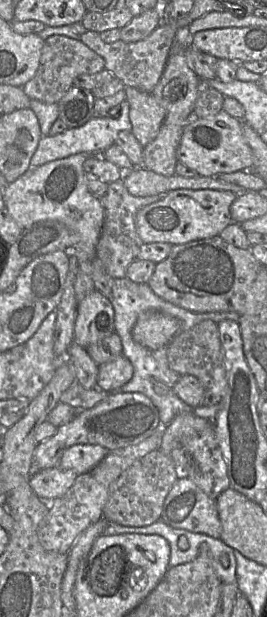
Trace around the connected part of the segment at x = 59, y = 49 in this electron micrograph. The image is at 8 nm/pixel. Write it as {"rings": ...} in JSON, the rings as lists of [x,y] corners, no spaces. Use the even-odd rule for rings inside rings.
{"rings":[[[52,35],[45,40],[40,64],[35,76],[22,86],[25,94],[43,103],[58,103],[82,74],[94,74],[105,69],[104,59],[79,39]]]}

